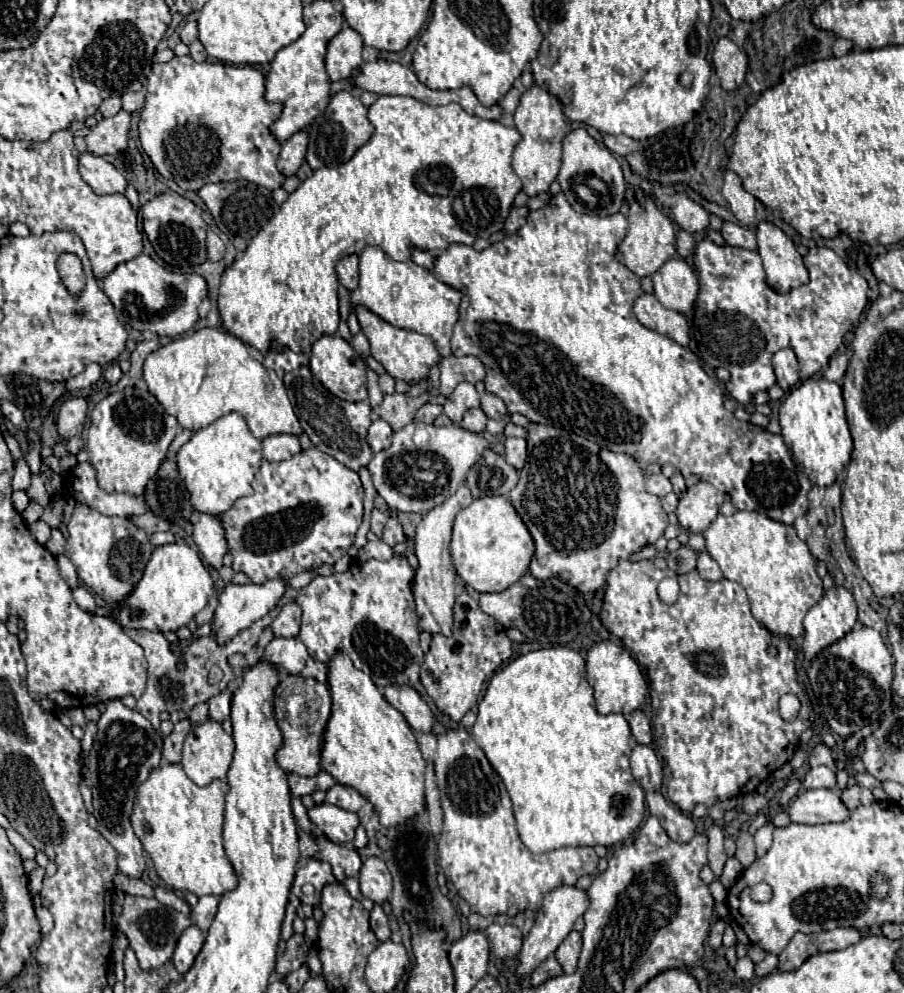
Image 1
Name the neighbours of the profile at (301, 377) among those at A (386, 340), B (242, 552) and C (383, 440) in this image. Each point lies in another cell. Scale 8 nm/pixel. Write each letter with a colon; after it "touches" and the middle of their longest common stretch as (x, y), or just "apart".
A: apart
B: touches (336, 459)
C: touches (367, 435)

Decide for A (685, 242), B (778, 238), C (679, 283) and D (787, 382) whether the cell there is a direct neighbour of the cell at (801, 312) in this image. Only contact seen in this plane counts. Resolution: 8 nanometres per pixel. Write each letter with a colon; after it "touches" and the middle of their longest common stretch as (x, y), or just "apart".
A: touches (693, 249)
B: touches (772, 287)
C: touches (698, 281)
D: touches (796, 359)

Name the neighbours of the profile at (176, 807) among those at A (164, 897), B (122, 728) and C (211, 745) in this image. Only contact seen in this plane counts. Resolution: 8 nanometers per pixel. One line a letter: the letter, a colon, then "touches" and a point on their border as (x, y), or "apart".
A: touches (171, 888)
B: touches (132, 812)
C: touches (196, 783)

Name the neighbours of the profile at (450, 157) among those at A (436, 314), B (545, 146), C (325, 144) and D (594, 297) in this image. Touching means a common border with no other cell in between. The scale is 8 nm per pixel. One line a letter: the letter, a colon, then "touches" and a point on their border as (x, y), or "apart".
A: touches (386, 253)
B: touches (512, 156)
C: touches (357, 149)
D: touches (454, 243)

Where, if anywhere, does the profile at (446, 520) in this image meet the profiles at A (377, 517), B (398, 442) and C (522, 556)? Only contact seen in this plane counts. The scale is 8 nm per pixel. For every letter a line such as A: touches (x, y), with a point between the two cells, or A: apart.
A: apart
B: touches (444, 500)
C: touches (451, 535)

